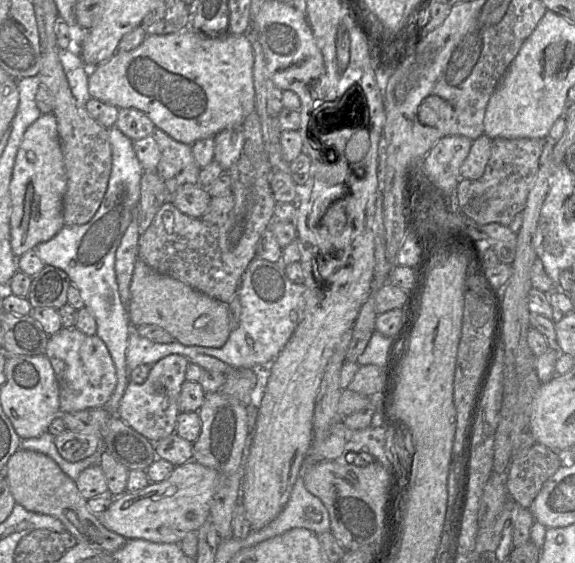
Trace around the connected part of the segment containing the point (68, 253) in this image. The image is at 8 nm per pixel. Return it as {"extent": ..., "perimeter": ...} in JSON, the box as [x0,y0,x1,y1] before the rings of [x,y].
{"extent":[33,126,140,414],"perimeter":[[[113,126],[108,129],[112,149],[112,167],[108,187],[94,216],[85,224],[64,226],[53,238],[40,243],[33,249],[45,265],[65,271],[76,285],[86,308],[93,314],[96,335],[107,346],[116,369],[117,384],[111,398],[104,406],[111,414],[117,409],[124,395],[129,378],[126,367],[126,351],[130,336],[131,322],[127,307],[120,298],[115,273],[115,254],[120,241],[134,217],[134,209],[139,203],[140,190],[136,190],[133,173],[124,169],[124,158],[131,156],[128,138]]]}

